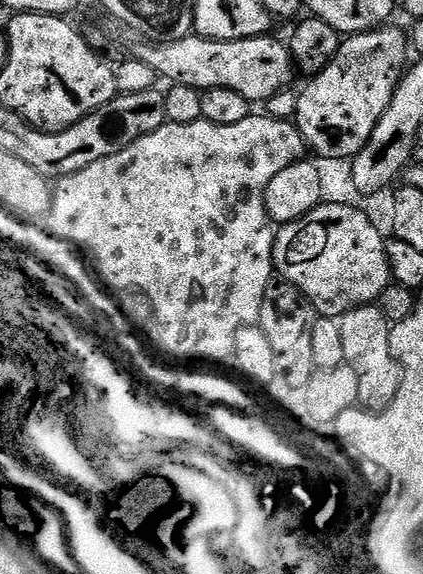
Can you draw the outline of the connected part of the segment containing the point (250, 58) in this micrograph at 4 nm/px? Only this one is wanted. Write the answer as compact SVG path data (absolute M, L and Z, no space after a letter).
M193 33L187 39L179 39L173 43L156 43L148 45L144 52L139 52L138 58L146 65L150 65L161 80L169 79L167 82L172 85L186 85L201 93L210 89L234 89L234 93L242 93L250 101L267 101L274 98L280 91L289 86L288 83L294 76L294 64L292 54L283 42L272 39L268 35L250 37L242 41L210 41L201 39Z

